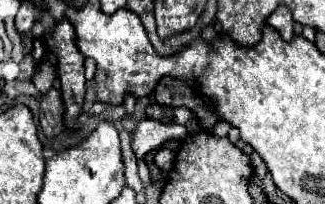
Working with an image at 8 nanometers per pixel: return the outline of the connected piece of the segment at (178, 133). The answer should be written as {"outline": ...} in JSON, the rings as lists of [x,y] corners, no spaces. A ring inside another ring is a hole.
{"outline":[[[143,119],[137,125],[135,133],[132,133],[131,146],[136,157],[143,159],[145,153],[163,147],[171,139],[183,141],[185,135],[187,135],[187,129],[183,125],[161,123],[161,121],[153,121],[153,119]]]}

